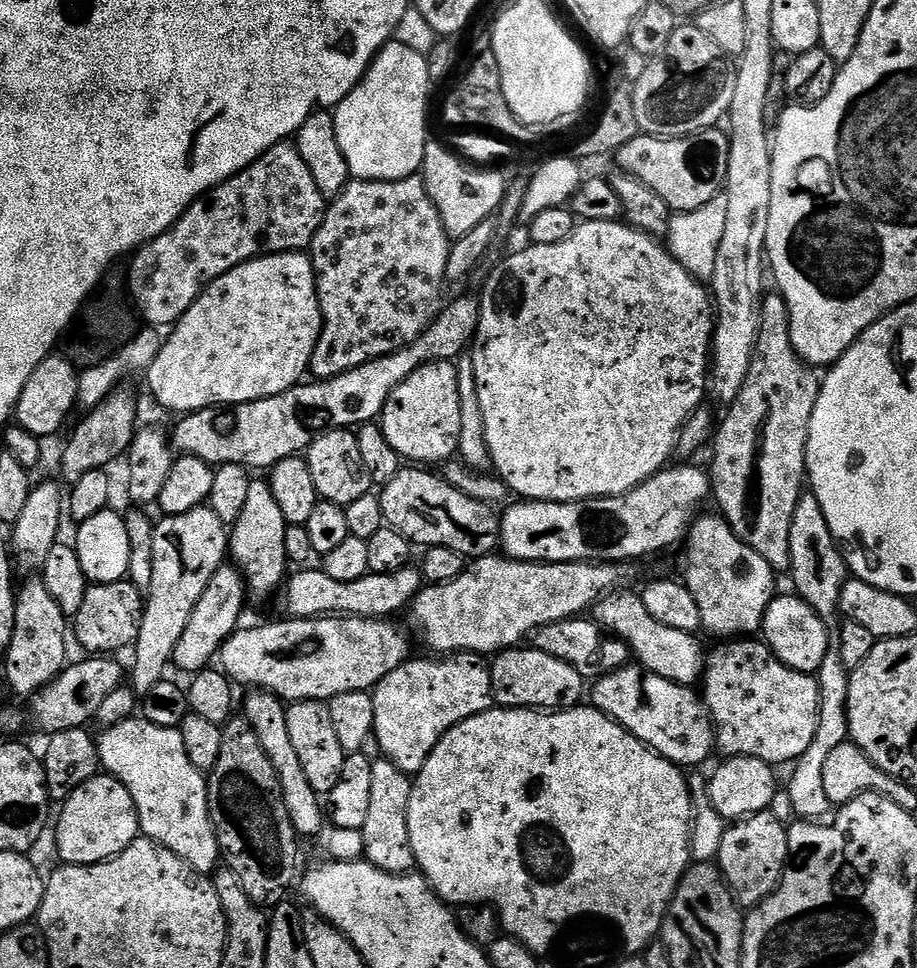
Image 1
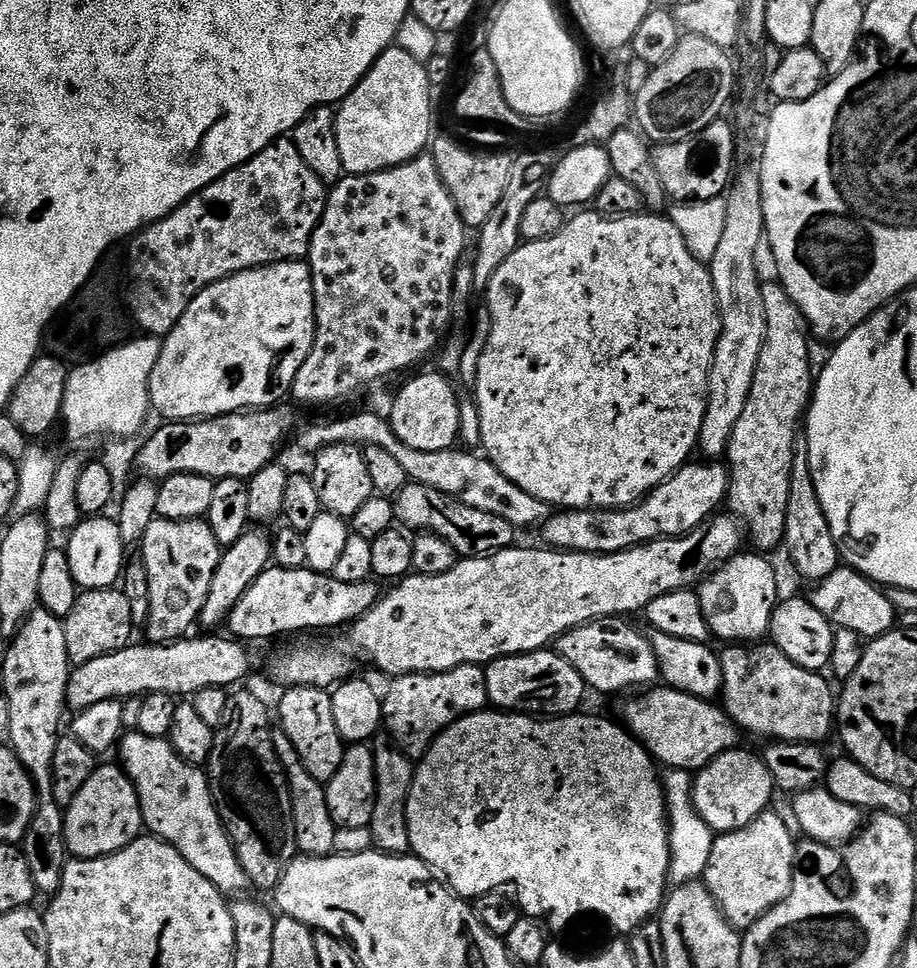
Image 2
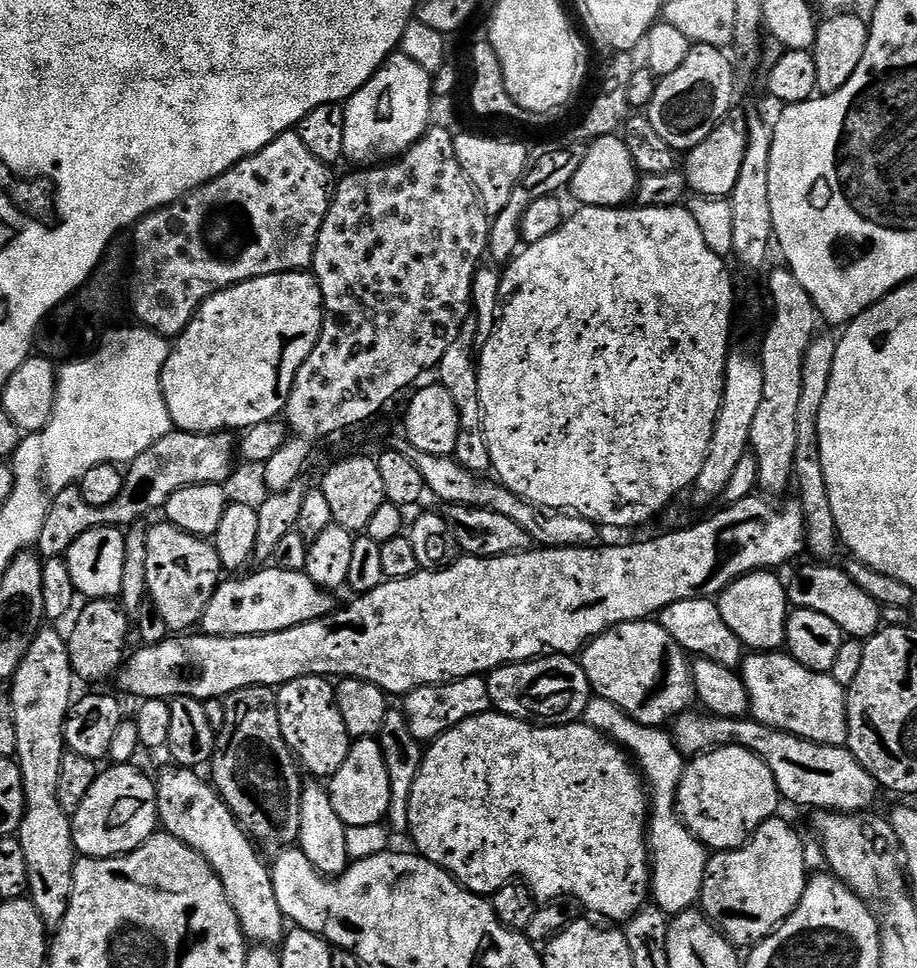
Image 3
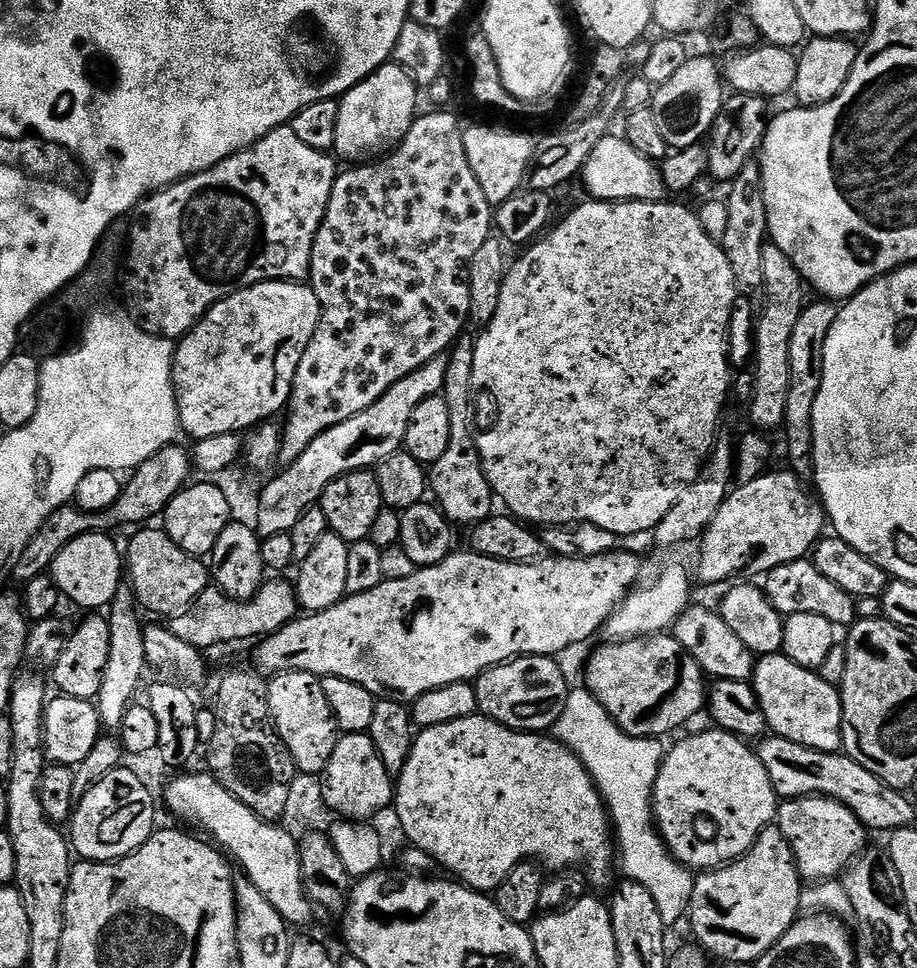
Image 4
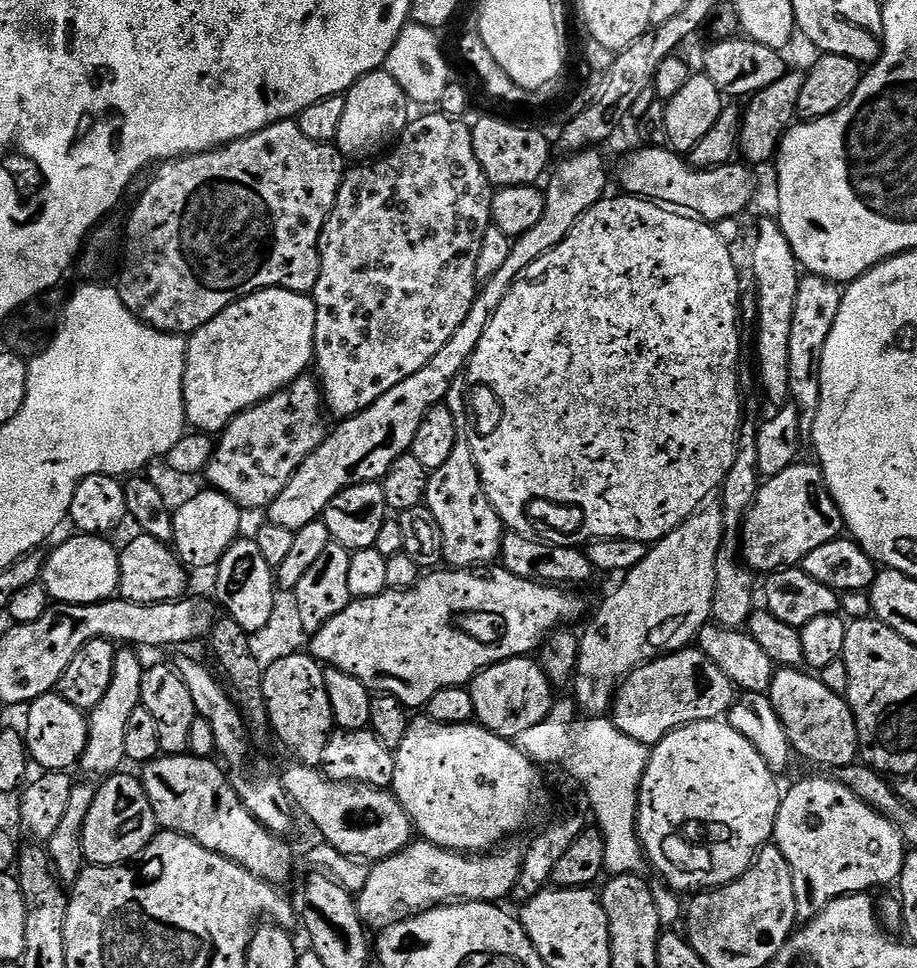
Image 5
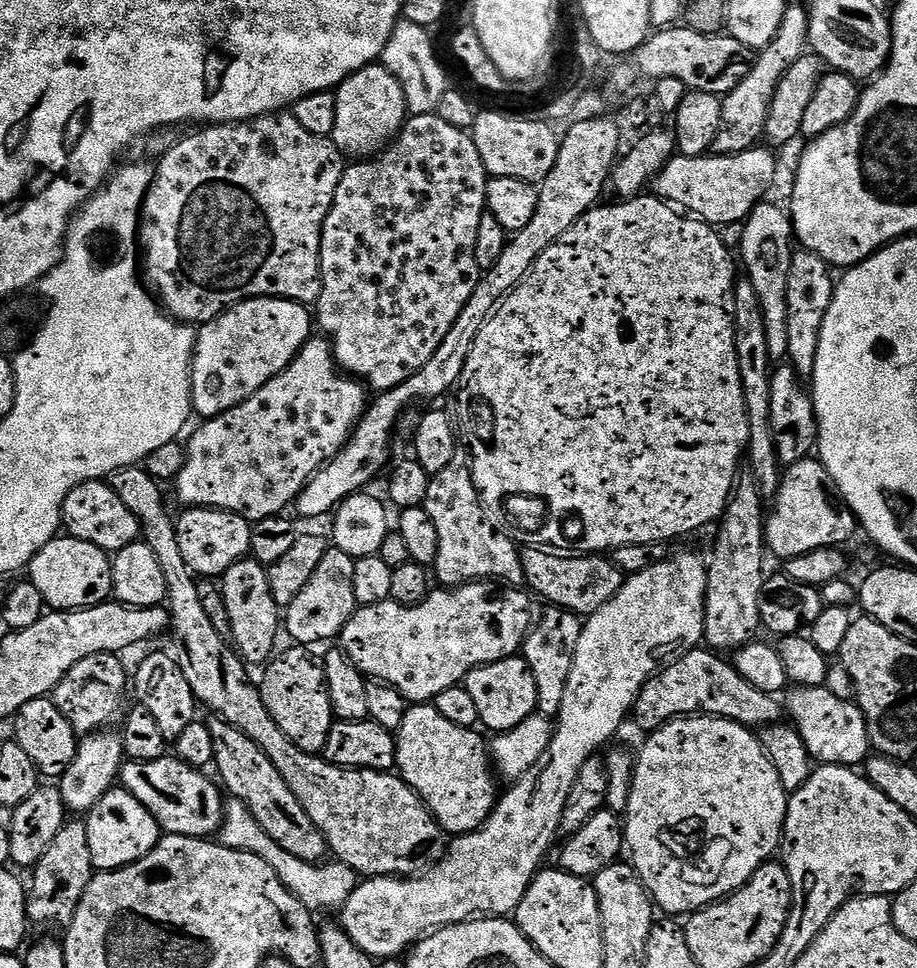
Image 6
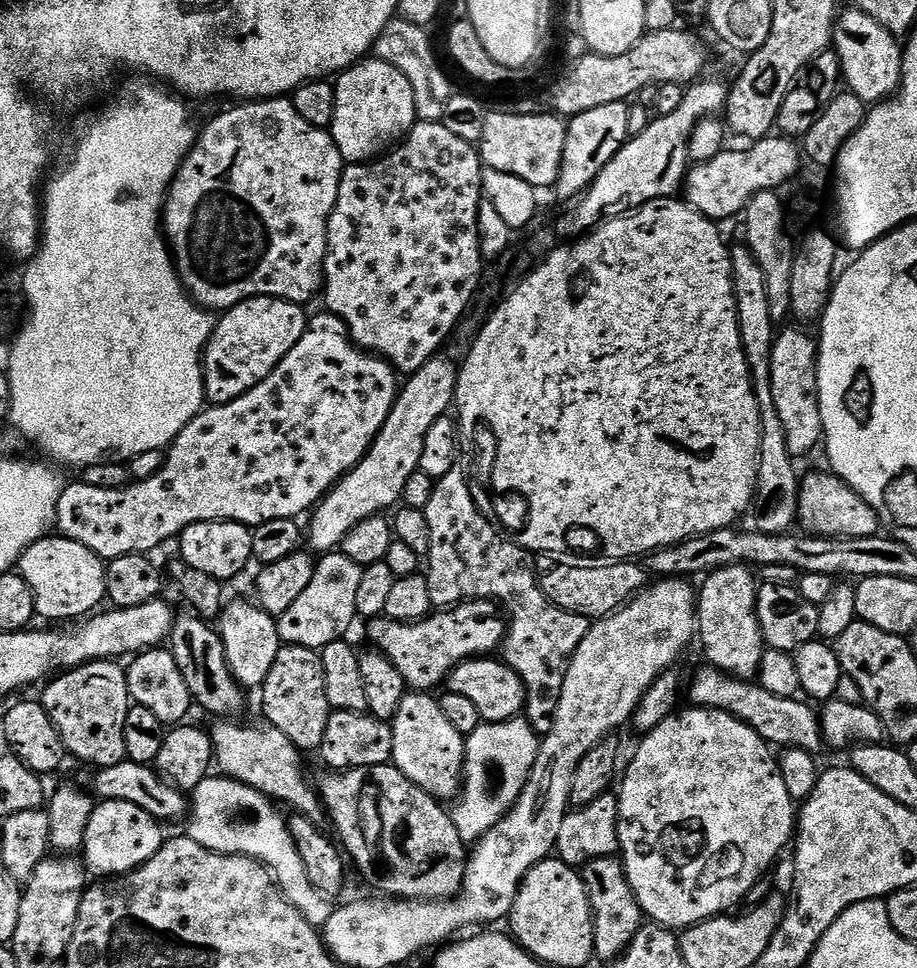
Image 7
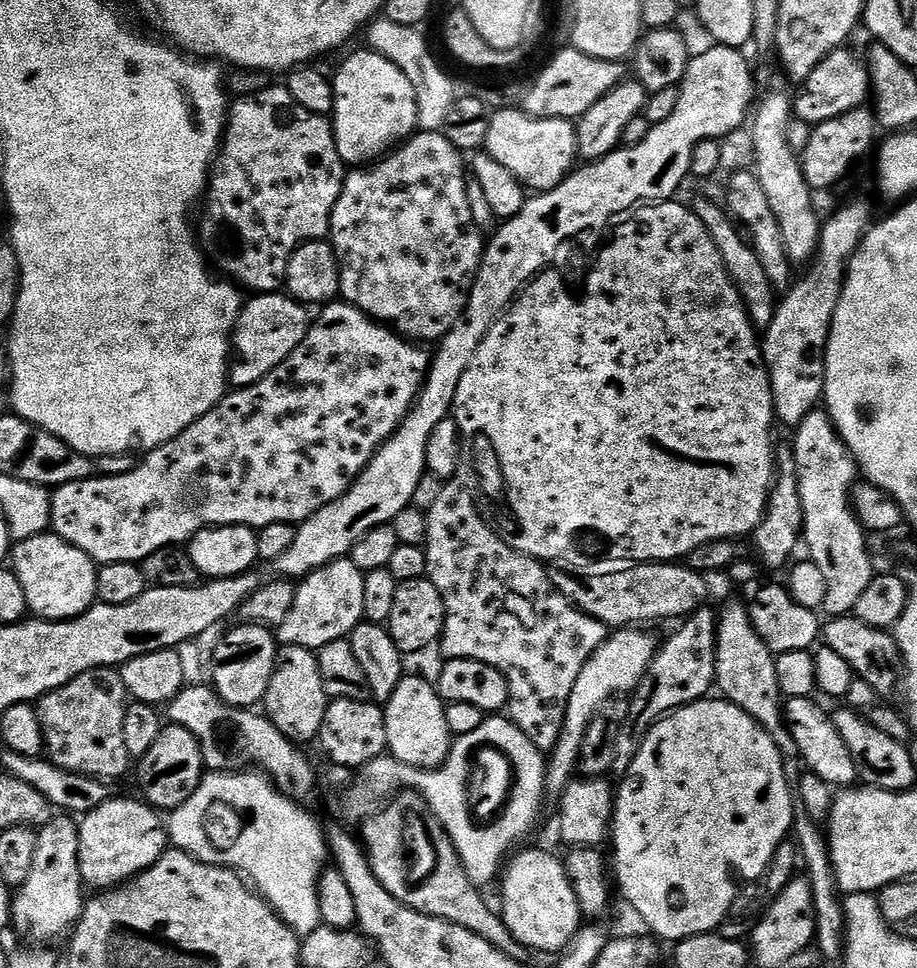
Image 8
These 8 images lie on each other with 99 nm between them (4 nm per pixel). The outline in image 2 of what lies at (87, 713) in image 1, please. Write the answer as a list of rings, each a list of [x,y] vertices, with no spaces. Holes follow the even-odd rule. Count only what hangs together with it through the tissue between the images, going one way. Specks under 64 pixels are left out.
[[[204,634],[208,636],[200,636],[197,640],[192,640],[193,638],[181,638],[178,640],[173,640],[170,644],[154,644],[151,642],[143,642],[144,644],[139,644],[139,642],[133,642],[128,645],[127,648],[118,650],[117,652],[111,652],[106,654],[102,658],[90,658],[90,662],[73,667],[71,669],[70,675],[68,677],[68,703],[67,707],[71,709],[73,713],[84,712],[90,706],[95,706],[98,702],[110,702],[111,700],[131,700],[133,698],[143,697],[145,694],[150,692],[157,692],[158,694],[166,694],[167,696],[174,696],[177,698],[192,698],[195,692],[204,692],[207,688],[224,688],[227,684],[236,684],[248,671],[252,668],[252,660],[248,657],[248,652],[243,643],[235,638],[227,638],[228,640],[223,640],[222,637],[216,636],[220,634]]]

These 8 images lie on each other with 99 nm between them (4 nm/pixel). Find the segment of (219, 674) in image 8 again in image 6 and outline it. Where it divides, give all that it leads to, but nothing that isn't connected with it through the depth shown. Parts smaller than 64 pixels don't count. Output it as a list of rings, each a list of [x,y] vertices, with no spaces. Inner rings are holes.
[[[251,558],[239,560],[234,566],[230,566],[230,570],[224,572],[222,587],[226,610],[230,610],[231,643],[245,664],[263,665],[273,655],[276,635],[282,632],[282,608],[274,602],[274,594],[270,594],[268,568]]]

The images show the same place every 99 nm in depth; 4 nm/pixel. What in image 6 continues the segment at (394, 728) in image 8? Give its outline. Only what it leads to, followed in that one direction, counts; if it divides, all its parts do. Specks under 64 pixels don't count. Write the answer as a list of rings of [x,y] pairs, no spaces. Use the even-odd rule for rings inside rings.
[[[431,703],[412,704],[402,718],[402,726],[395,733],[396,768],[400,779],[407,782],[420,795],[425,808],[431,812],[437,824],[453,837],[476,831],[488,821],[488,816],[496,808],[498,776],[494,771],[489,745],[486,740],[484,744],[483,738],[478,733],[479,731],[471,728],[454,726],[454,722],[442,718],[442,714],[438,714],[438,710]]]

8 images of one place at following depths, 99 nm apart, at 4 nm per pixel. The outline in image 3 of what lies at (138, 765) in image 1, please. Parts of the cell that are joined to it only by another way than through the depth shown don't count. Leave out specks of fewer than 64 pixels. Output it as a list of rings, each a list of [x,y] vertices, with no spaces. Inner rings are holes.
[[[179,766],[169,767],[169,772],[164,772],[155,781],[156,785],[156,814],[158,824],[163,831],[168,832],[174,838],[186,842],[218,874],[222,882],[222,890],[226,890],[226,898],[234,910],[234,914],[240,923],[240,929],[244,932],[245,937],[256,946],[276,946],[284,939],[286,931],[286,921],[282,910],[278,906],[278,898],[274,898],[274,882],[269,865],[264,864],[264,860],[259,856],[257,845],[248,839],[248,836],[240,828],[240,823],[234,818],[232,813],[223,800],[219,792],[207,779],[200,777],[199,771],[190,768],[181,768]]]

